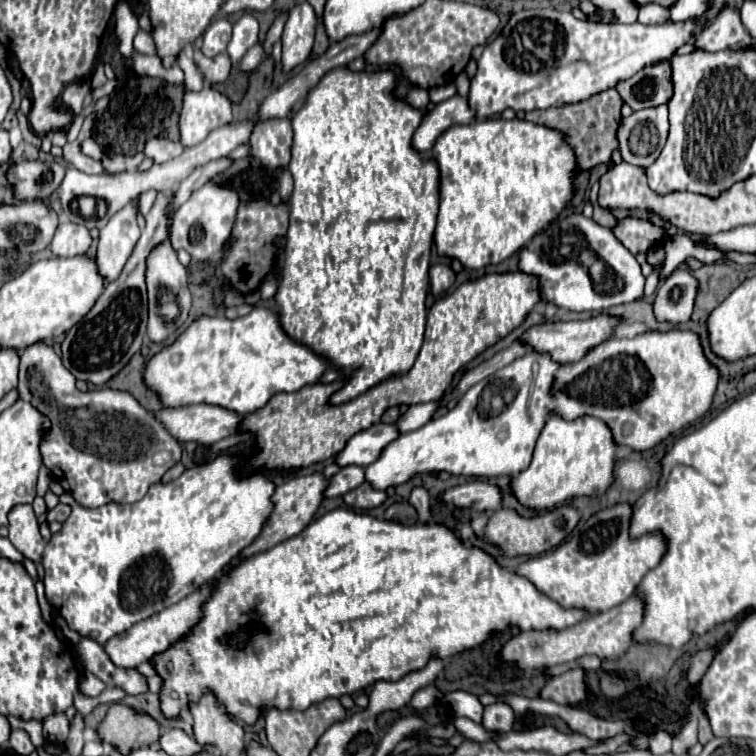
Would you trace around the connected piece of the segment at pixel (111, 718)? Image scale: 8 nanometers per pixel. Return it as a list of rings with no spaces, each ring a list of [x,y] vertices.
[[[112,704],[106,718],[98,724],[96,736],[100,742],[114,746],[120,754],[128,754],[134,748],[156,744],[160,726],[146,714],[136,714],[128,706]]]

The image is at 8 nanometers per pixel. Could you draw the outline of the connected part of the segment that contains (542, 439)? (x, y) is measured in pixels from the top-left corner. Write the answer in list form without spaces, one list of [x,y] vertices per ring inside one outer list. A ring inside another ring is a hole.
[[[552,414],[538,436],[530,466],[510,480],[512,494],[530,510],[552,510],[576,496],[602,496],[614,480],[614,452],[612,432],[602,420],[582,416],[568,422]]]

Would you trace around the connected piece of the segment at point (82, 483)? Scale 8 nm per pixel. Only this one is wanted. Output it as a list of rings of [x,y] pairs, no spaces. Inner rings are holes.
[[[44,342],[28,346],[20,356],[18,396],[50,420],[50,428],[42,432],[42,462],[52,472],[52,478],[84,508],[100,508],[108,502],[136,502],[180,460],[180,444],[152,412],[122,390],[100,388],[86,394],[80,392],[76,378],[62,366],[52,346]],[[158,450],[170,450],[172,462],[154,466],[152,454]]]

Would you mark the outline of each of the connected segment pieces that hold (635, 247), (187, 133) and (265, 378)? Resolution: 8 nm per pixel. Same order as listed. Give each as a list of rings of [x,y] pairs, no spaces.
[[[636,218],[620,220],[618,226],[614,228],[614,234],[632,254],[648,252],[654,244],[662,242],[662,236],[664,236],[664,232],[658,226]]]
[[[204,84],[198,92],[184,88],[184,106],[178,120],[182,146],[196,146],[214,128],[231,123],[231,102],[224,94],[210,84]]]
[[[252,308],[250,314],[236,320],[228,320],[224,316],[196,318],[170,346],[164,346],[146,362],[142,382],[160,398],[162,406],[178,408],[204,402],[246,416],[254,410],[260,410],[278,392],[296,392],[306,384],[318,382],[326,368],[328,364],[324,358],[316,356],[310,348],[294,342],[284,334],[276,312],[268,308]]]

